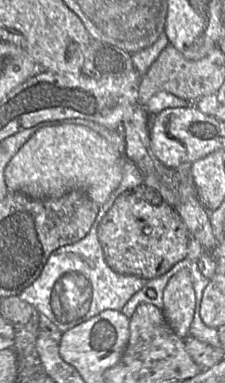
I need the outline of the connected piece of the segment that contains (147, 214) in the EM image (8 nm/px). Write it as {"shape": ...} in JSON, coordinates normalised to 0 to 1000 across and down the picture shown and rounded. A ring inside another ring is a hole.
{"shape":[[[627,480],[520,517],[436,593],[436,624],[476,689],[511,710],[671,731],[733,715],[782,687],[827,674],[844,611],[778,546],[729,527],[689,493]]]}

